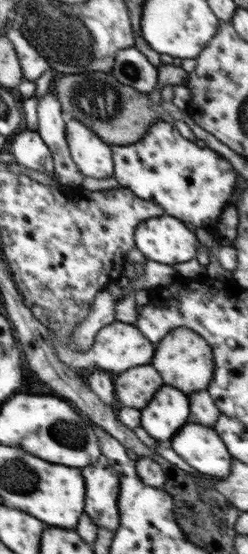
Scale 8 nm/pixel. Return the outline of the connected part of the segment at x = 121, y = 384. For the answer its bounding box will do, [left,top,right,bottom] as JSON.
[114,365,162,410]

